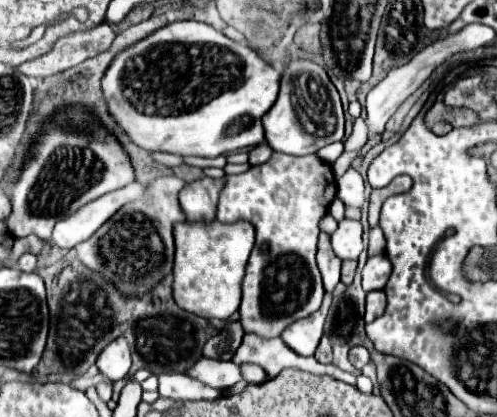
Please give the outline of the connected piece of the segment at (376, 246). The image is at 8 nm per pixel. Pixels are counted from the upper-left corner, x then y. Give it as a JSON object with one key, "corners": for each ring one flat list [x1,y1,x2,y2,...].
{"corners":[[373,227,369,231,369,257,381,255,385,251,385,237,381,233,381,227]]}

